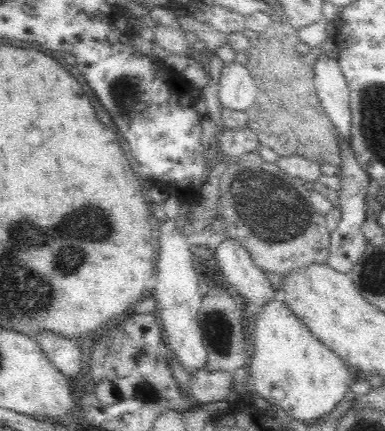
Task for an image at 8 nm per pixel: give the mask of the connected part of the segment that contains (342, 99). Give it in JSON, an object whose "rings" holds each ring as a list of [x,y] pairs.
{"rings":[[[321,52],[313,65],[313,81],[323,109],[338,135],[351,141],[350,91],[338,62]]]}

